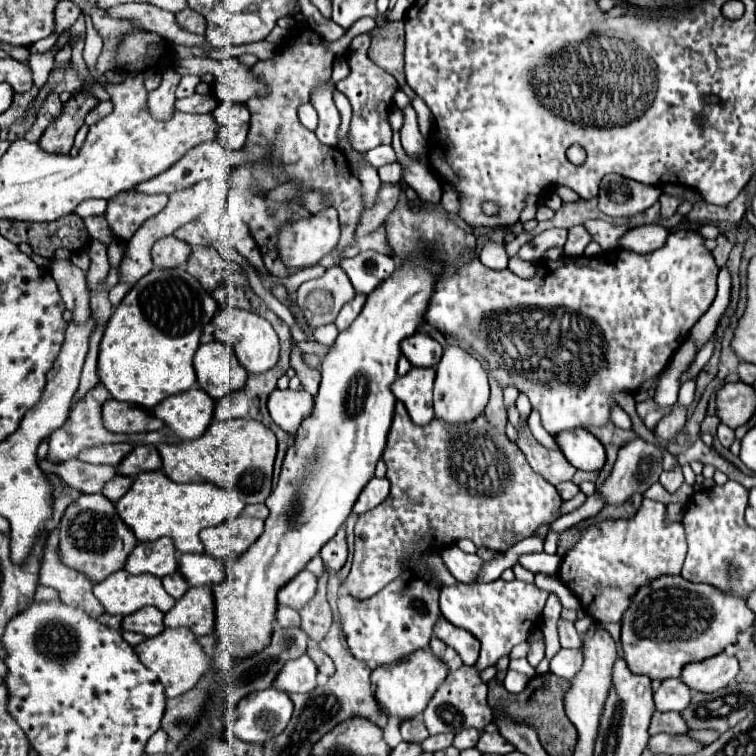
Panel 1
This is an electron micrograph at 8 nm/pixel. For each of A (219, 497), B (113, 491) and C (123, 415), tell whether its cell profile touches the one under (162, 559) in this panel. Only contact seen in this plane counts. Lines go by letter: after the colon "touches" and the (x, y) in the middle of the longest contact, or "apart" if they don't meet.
A: touches (159, 538)
B: apart
C: apart

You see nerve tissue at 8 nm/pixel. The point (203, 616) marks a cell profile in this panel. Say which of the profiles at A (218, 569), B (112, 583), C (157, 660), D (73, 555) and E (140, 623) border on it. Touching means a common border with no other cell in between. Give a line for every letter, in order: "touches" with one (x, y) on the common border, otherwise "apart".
A: touches (200, 585)
B: touches (171, 608)
C: touches (185, 627)
D: apart
E: touches (163, 622)

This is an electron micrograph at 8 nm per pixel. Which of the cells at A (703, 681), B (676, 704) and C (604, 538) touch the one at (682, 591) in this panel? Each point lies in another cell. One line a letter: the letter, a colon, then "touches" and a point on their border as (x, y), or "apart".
A: touches (698, 661)
B: touches (670, 677)
C: touches (641, 586)

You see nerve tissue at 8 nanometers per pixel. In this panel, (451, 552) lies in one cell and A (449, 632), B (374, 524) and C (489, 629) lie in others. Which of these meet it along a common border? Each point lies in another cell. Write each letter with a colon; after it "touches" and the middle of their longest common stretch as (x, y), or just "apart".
A: apart
B: touches (447, 546)
C: touches (468, 583)

